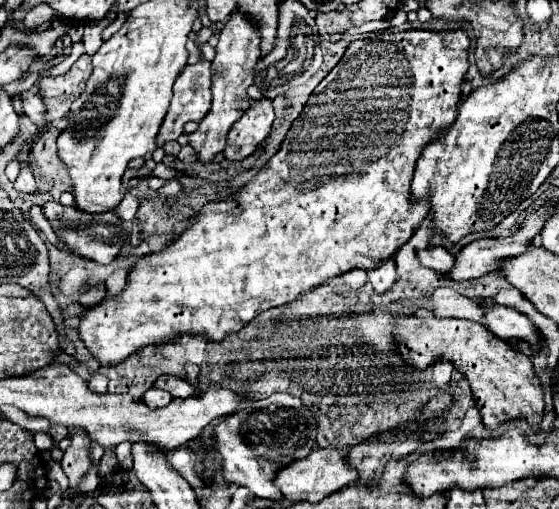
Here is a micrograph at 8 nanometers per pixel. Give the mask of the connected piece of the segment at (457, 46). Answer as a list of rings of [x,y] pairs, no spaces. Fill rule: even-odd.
[[[408,30],[408,32],[402,32],[400,38],[396,38],[394,42],[384,42],[384,40],[352,42],[348,46],[346,54],[342,56],[342,60],[338,62],[338,66],[334,66],[332,72],[316,86],[316,90],[312,92],[302,114],[294,120],[292,128],[286,132],[286,136],[280,144],[280,150],[266,162],[266,166],[244,188],[240,188],[232,198],[206,204],[202,208],[202,212],[196,216],[194,224],[190,224],[172,246],[164,248],[158,254],[140,258],[134,272],[130,272],[126,288],[120,294],[106,298],[104,302],[100,302],[94,308],[84,310],[78,332],[80,332],[86,348],[100,360],[100,364],[114,366],[114,364],[124,362],[130,354],[136,354],[144,346],[166,342],[166,340],[178,338],[180,334],[206,334],[208,340],[220,342],[228,334],[242,330],[258,314],[296,300],[298,294],[310,290],[312,286],[320,286],[322,282],[326,282],[334,276],[340,276],[348,270],[354,270],[354,268],[362,268],[362,270],[378,268],[378,264],[382,264],[382,260],[392,258],[396,254],[396,250],[402,244],[406,244],[410,240],[410,236],[420,228],[422,220],[426,218],[426,214],[430,210],[430,204],[426,200],[414,202],[410,198],[410,182],[412,182],[412,174],[416,168],[416,160],[422,154],[422,148],[426,144],[430,144],[430,140],[434,140],[434,132],[438,132],[438,128],[450,128],[450,124],[454,122],[454,116],[458,114],[460,86],[462,86],[464,74],[468,70],[468,46],[470,46],[470,40],[464,30],[454,30],[454,32]],[[374,72],[392,72],[392,76],[416,76],[416,84],[414,86],[398,86],[398,88],[386,86],[386,88],[372,88],[372,90],[370,88],[368,90],[366,88],[342,88],[342,86],[354,82],[354,78],[374,78]]]

